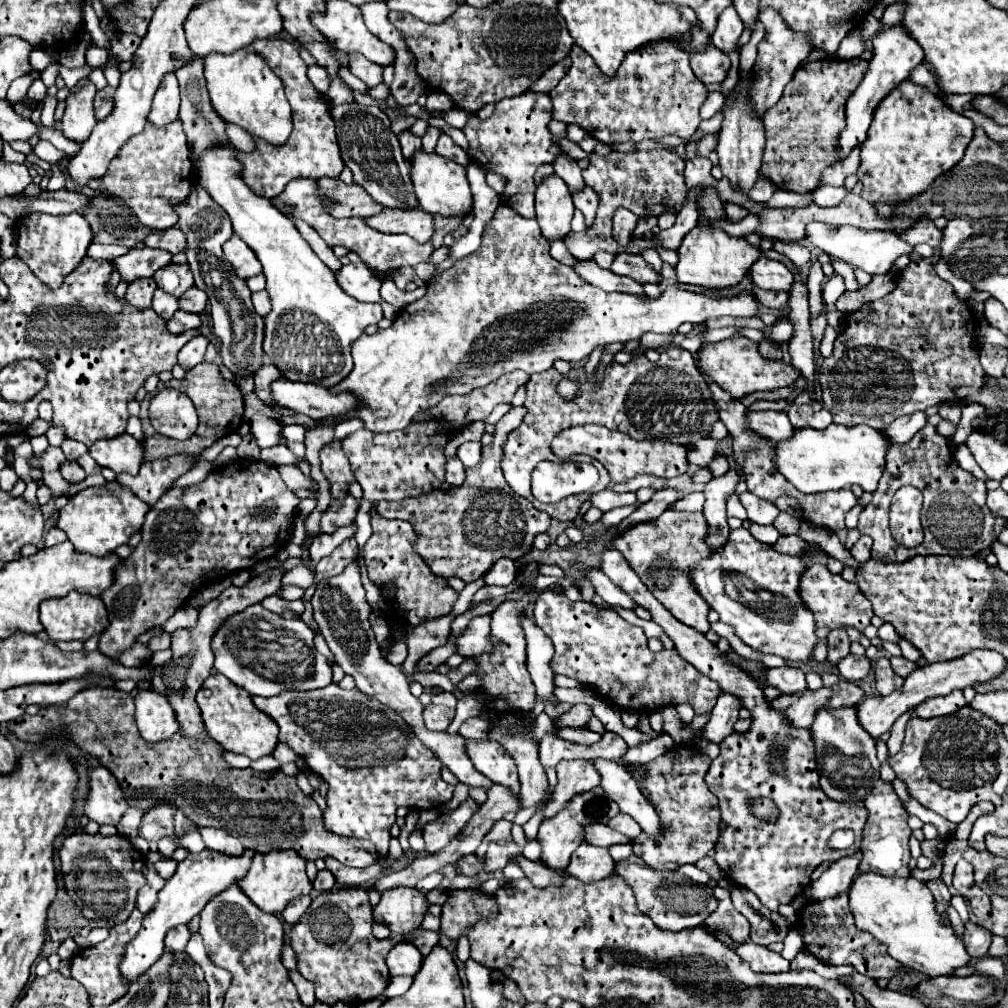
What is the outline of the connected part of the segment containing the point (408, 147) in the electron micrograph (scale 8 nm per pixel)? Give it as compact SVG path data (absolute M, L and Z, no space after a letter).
M408 128L408 130L404 130L404 132L400 132L400 134L398 134L398 140L400 140L400 146L402 146L404 158L412 156L412 152L414 152L416 148L420 148L420 146L422 146L422 144L420 144L420 138L418 138L416 134L412 134L412 132L410 132L410 128Z

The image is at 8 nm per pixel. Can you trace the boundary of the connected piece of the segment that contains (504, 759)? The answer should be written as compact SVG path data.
M466 740L466 754L474 762L476 770L482 772L496 784L508 786L518 796L518 776L512 756L496 740Z

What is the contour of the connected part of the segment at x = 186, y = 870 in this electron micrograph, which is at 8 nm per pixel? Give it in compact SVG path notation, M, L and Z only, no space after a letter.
M202 850L198 854L188 854L186 860L178 864L178 870L170 880L166 880L166 886L158 894L158 904L150 914L144 916L142 928L138 934L128 942L126 952L124 952L124 962L122 962L122 972L128 982L132 982L136 976L144 974L164 952L164 936L170 928L188 924L214 896L236 884L250 868L254 850L244 850L240 856L226 856L216 850Z

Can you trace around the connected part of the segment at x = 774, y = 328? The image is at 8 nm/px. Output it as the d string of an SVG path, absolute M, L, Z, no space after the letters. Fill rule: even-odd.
M790 320L776 322L776 324L772 324L772 326L766 326L766 328L764 328L764 334L766 334L768 340L788 342L790 336L792 336L792 324L790 324Z

